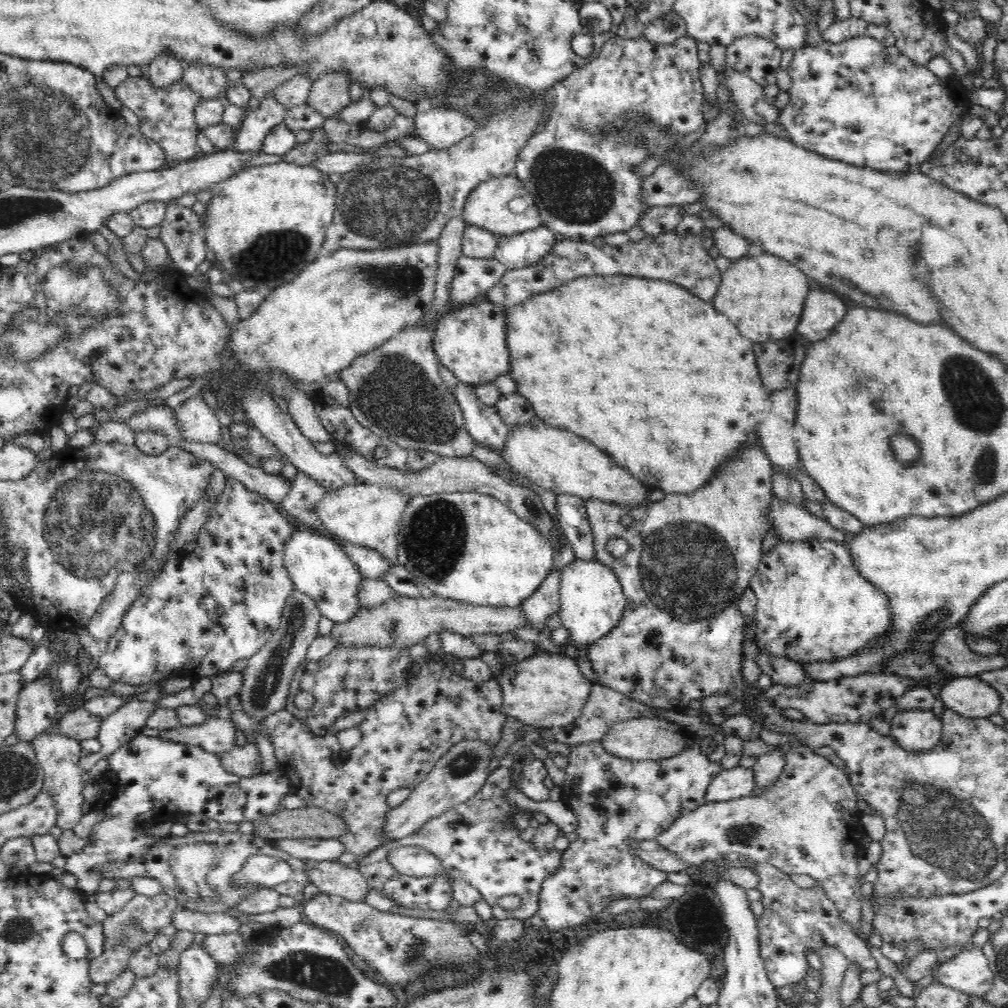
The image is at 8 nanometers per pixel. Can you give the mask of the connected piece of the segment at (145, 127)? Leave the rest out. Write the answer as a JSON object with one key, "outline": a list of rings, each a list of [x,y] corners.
{"outline":[[[143,68],[141,76],[136,79],[129,78],[120,84],[115,89],[115,95],[122,106],[136,113],[142,134],[155,140],[166,151],[168,165],[190,161],[201,155],[197,143],[200,128],[195,121],[195,108],[201,98],[190,91],[184,81],[180,80],[171,88],[158,90],[148,81],[148,72]]]}

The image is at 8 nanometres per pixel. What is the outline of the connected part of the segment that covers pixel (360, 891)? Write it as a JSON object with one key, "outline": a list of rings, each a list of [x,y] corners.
{"outline":[[[302,861],[303,872],[309,884],[314,884],[320,892],[330,893],[347,900],[364,901],[369,889],[366,877],[359,867],[350,868],[347,864],[335,861]]]}

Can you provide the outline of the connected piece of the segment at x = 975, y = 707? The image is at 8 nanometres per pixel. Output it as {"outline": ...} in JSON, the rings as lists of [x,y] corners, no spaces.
{"outline":[[[961,676],[948,679],[942,685],[940,700],[960,716],[981,719],[997,714],[1000,695],[980,677]]]}

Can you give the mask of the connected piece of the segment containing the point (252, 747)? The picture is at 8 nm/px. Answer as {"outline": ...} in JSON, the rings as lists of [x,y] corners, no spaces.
{"outline":[[[246,743],[244,746],[236,744],[229,751],[216,755],[220,764],[228,772],[243,776],[245,779],[254,774],[264,772],[262,769],[262,757],[256,744]]]}

